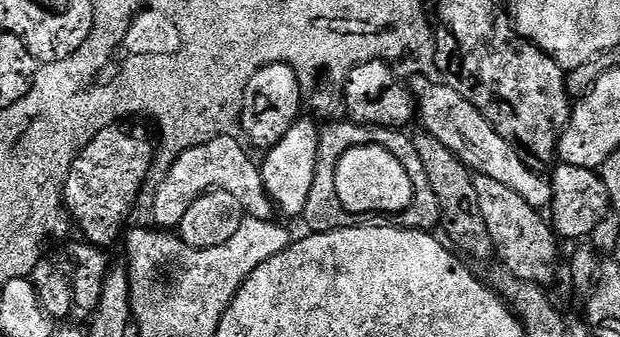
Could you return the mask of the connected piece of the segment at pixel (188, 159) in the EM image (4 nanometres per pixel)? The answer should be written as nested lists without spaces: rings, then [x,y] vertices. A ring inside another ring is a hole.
[[[235,136],[210,139],[210,143],[202,143],[198,147],[187,149],[186,152],[181,153],[179,157],[169,164],[172,166],[169,167],[168,174],[161,179],[160,186],[157,187],[156,194],[152,197],[152,217],[157,221],[153,222],[161,230],[179,230],[182,223],[182,215],[186,215],[186,211],[190,211],[190,207],[194,207],[194,203],[200,196],[212,190],[229,192],[230,195],[234,195],[247,216],[254,219],[262,219],[263,221],[273,220],[274,206],[270,195],[266,191],[264,181],[260,178],[260,165],[257,162],[252,162],[251,155],[236,140]]]

